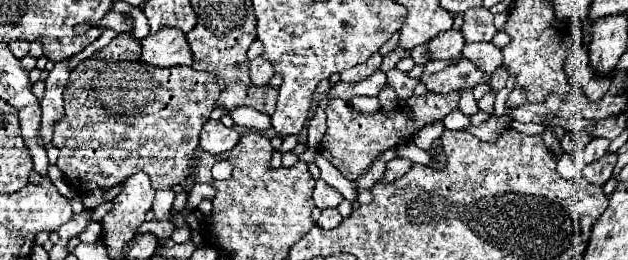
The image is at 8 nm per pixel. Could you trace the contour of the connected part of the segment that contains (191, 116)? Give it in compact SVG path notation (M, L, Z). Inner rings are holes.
M127 32L117 34L103 50L83 60L69 76L69 84L63 92L65 116L57 120L51 140L59 148L57 166L79 194L87 194L95 188L103 192L111 190L139 170L149 174L155 190L171 190L193 174L203 120L209 120L223 88L223 78L211 76L209 72L197 72L187 66L165 70L145 64L139 40Z

